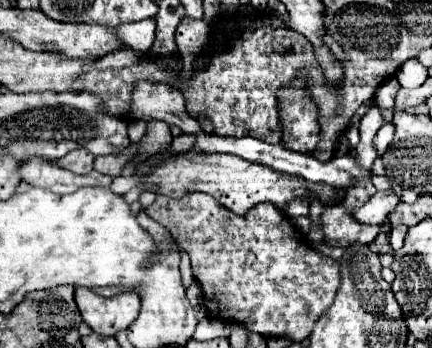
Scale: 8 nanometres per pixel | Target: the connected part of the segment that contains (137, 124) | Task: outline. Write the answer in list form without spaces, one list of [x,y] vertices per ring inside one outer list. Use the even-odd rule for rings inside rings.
[[[132,121],[132,123],[130,123],[130,127],[128,127],[130,141],[132,141],[132,143],[138,143],[138,141],[146,135],[146,127],[148,127],[148,123],[146,123],[146,121]]]

